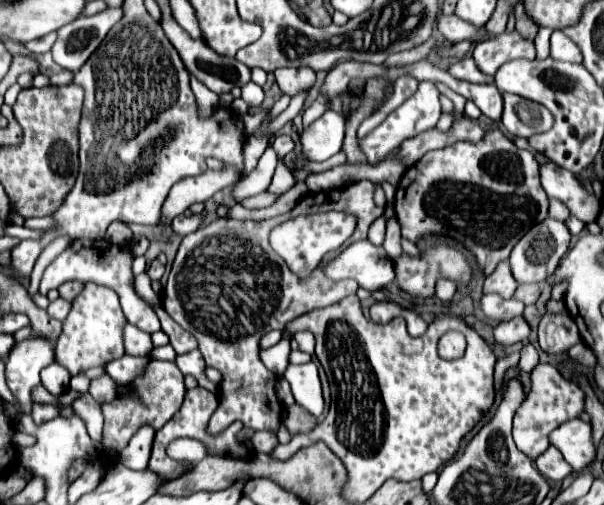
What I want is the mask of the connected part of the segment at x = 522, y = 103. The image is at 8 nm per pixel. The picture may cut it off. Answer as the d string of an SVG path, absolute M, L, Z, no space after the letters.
M504 93L502 125L514 137L532 137L552 127L552 115L544 105L528 101L514 93Z

